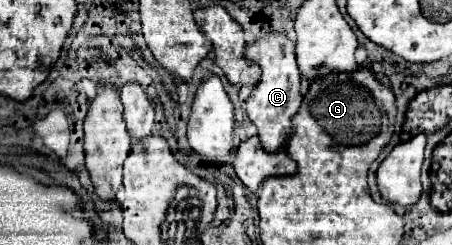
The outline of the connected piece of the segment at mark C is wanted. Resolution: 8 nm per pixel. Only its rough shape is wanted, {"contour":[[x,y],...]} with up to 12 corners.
{"contour":[[268,31],[244,53],[262,69],[246,101],[262,147],[292,133],[302,77],[294,43]]}

